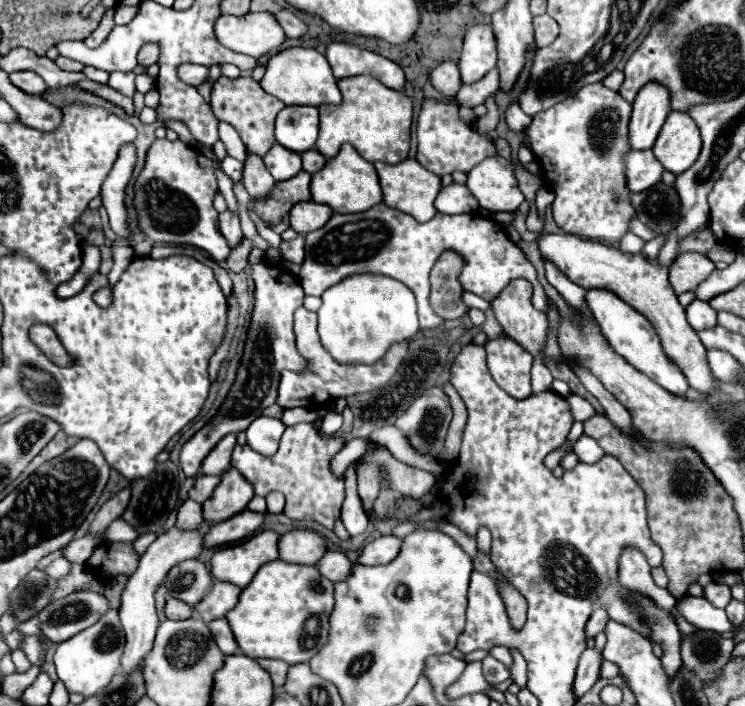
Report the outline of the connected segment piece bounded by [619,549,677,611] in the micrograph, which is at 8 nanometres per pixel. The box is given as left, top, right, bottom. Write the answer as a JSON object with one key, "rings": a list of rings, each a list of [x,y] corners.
{"rings":[[[625,549],[623,557],[619,559],[619,581],[623,587],[633,589],[635,593],[651,599],[659,609],[671,611],[677,603],[667,589],[661,589],[651,579],[651,567],[637,549]]]}

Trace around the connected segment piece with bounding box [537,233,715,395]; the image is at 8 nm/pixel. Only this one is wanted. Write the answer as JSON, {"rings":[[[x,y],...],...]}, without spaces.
{"rings":[[[541,235],[537,239],[541,255],[553,261],[575,285],[583,289],[607,289],[615,293],[619,299],[623,299],[627,305],[637,309],[643,317],[649,319],[649,323],[655,327],[663,351],[667,357],[671,357],[683,375],[687,377],[689,385],[699,389],[703,395],[709,395],[715,379],[711,377],[707,369],[707,359],[705,359],[705,347],[697,333],[691,329],[685,317],[685,307],[677,301],[675,291],[671,289],[668,281],[669,268],[659,265],[657,261],[649,261],[641,253],[631,255],[623,253],[613,245],[605,245],[601,241],[591,241],[583,239],[577,235]]]}

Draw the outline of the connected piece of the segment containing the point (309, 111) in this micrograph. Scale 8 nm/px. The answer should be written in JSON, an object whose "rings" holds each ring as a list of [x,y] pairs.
{"rings":[[[293,105],[279,111],[275,119],[275,139],[283,147],[303,153],[315,147],[319,135],[319,111],[317,107]]]}

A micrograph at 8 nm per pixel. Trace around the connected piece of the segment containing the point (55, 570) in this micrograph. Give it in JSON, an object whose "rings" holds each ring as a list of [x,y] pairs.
{"rings":[[[57,557],[51,565],[47,565],[45,571],[47,571],[53,579],[61,579],[61,577],[65,577],[65,575],[71,573],[71,563],[69,563],[67,559],[63,559],[63,557]]]}

